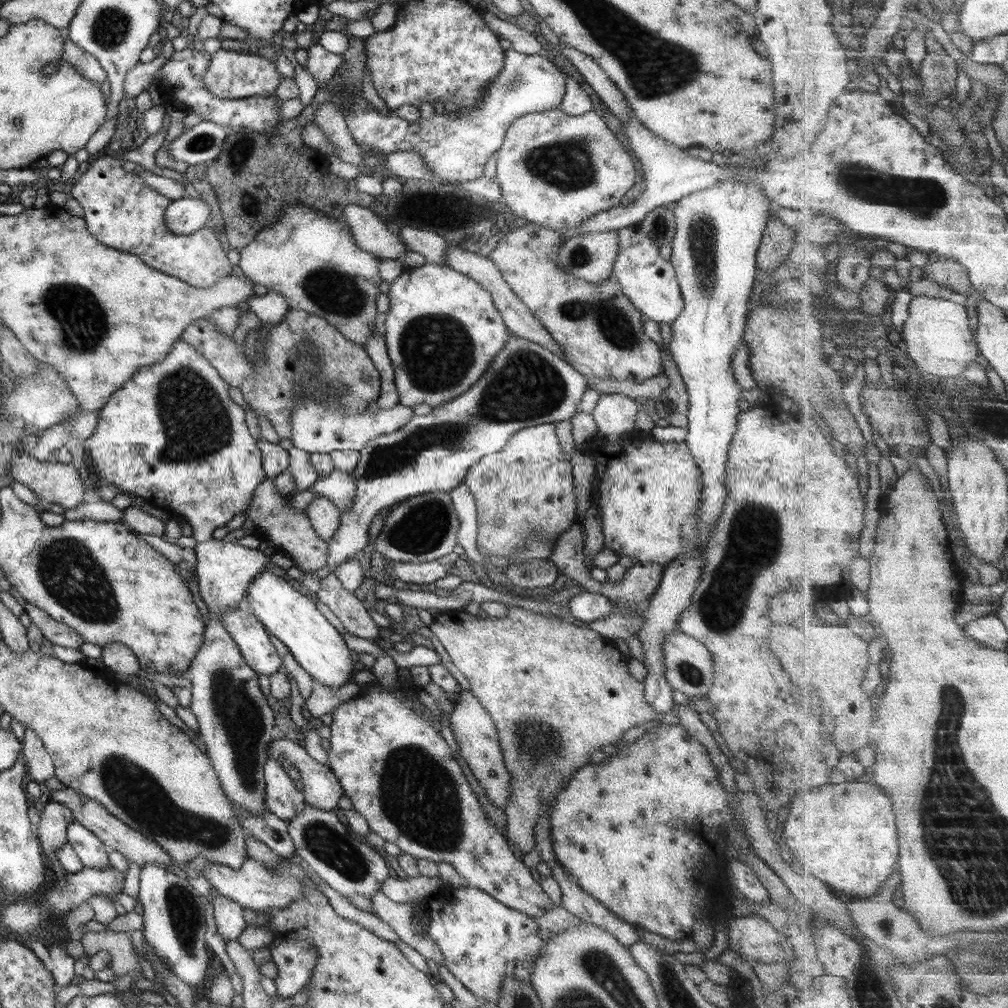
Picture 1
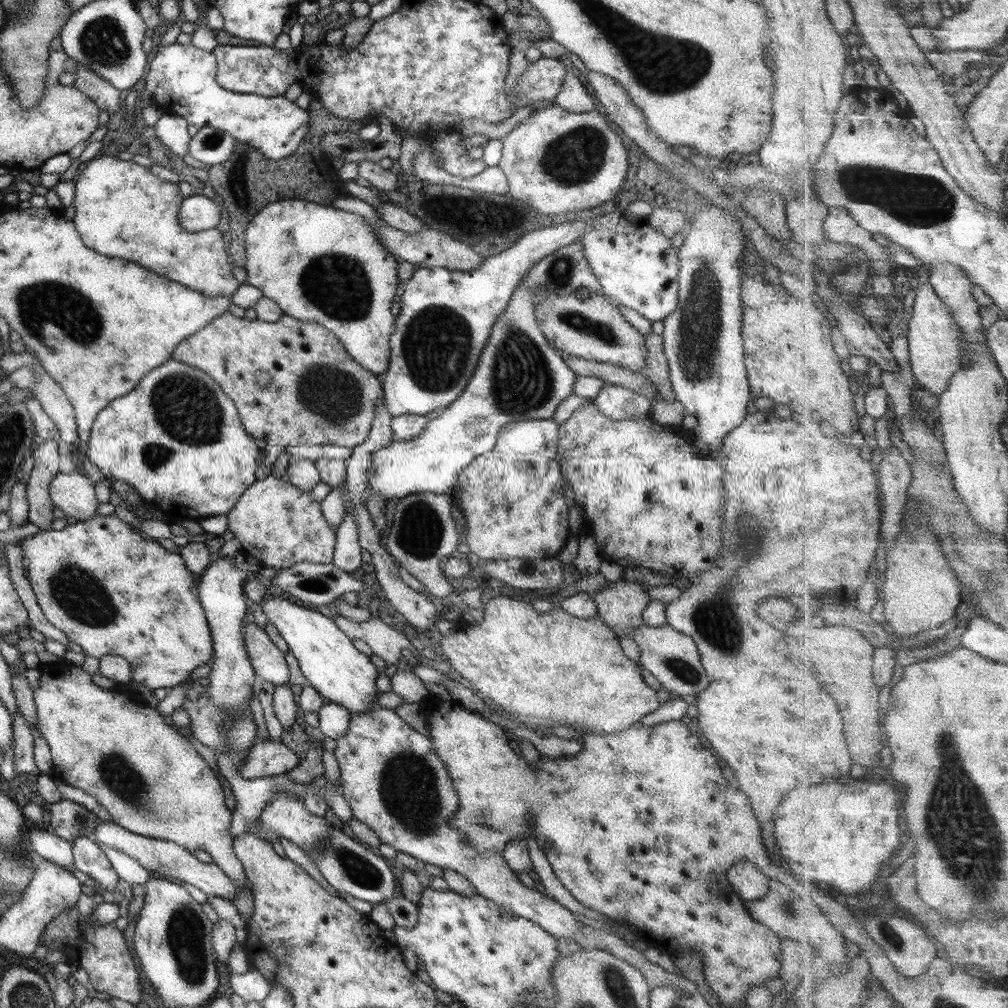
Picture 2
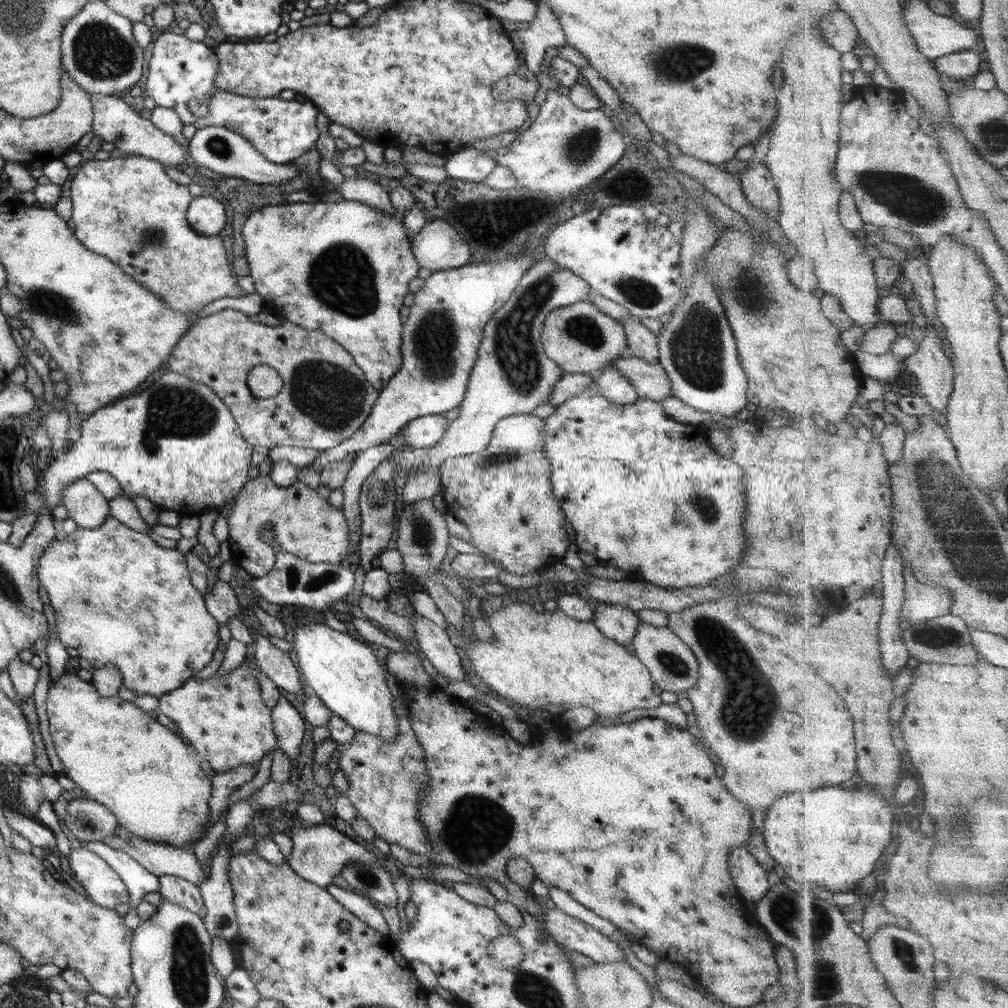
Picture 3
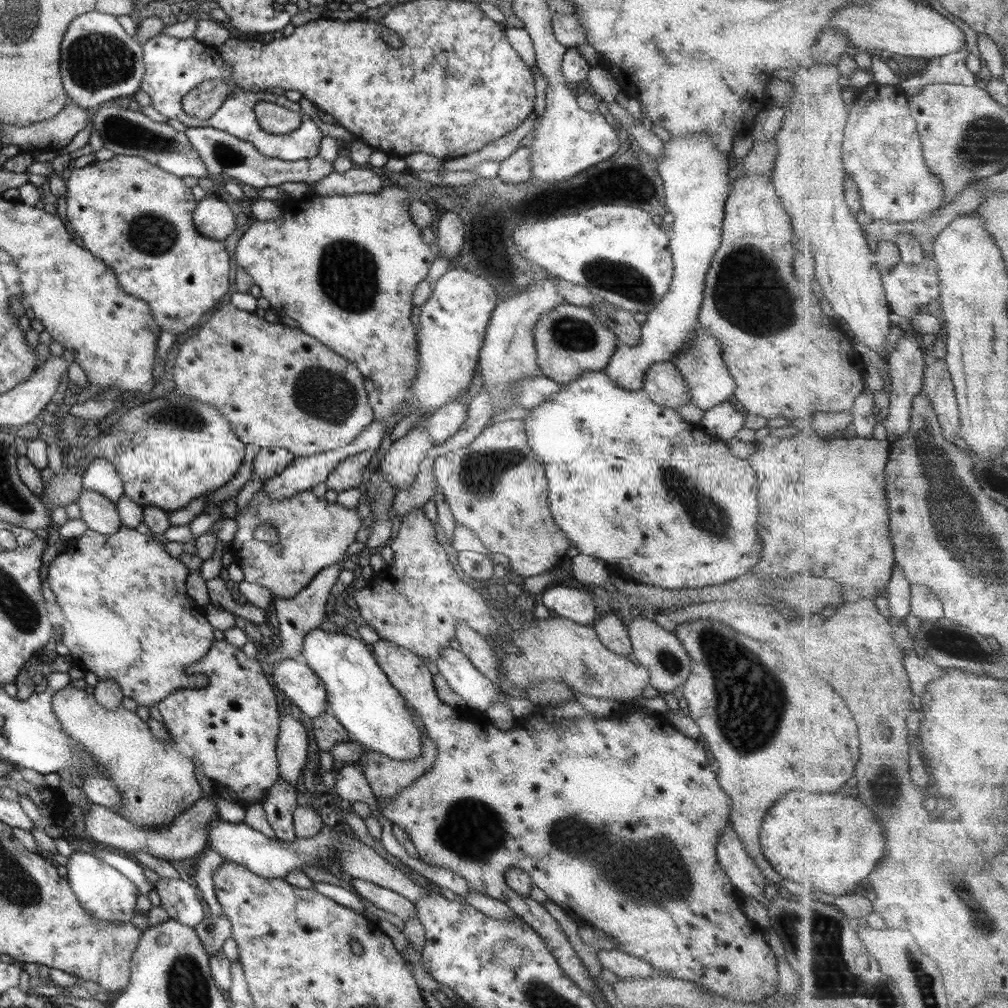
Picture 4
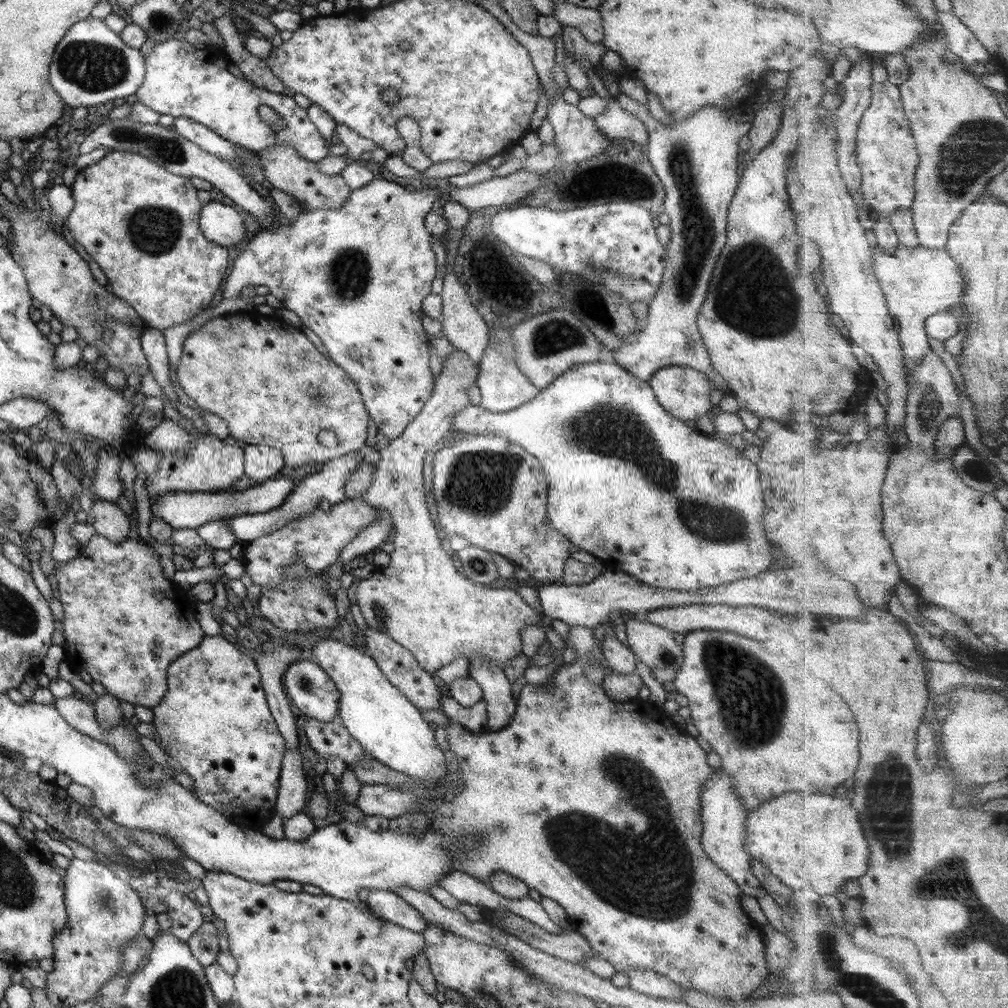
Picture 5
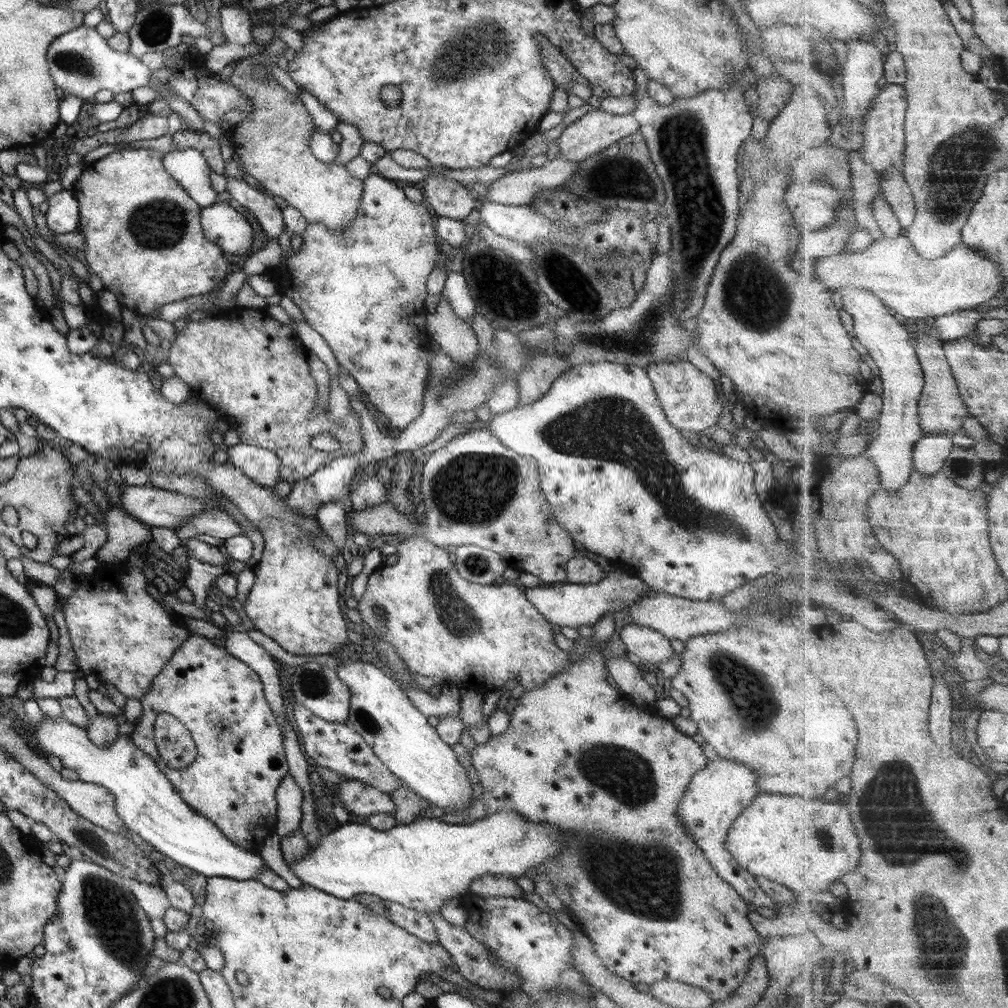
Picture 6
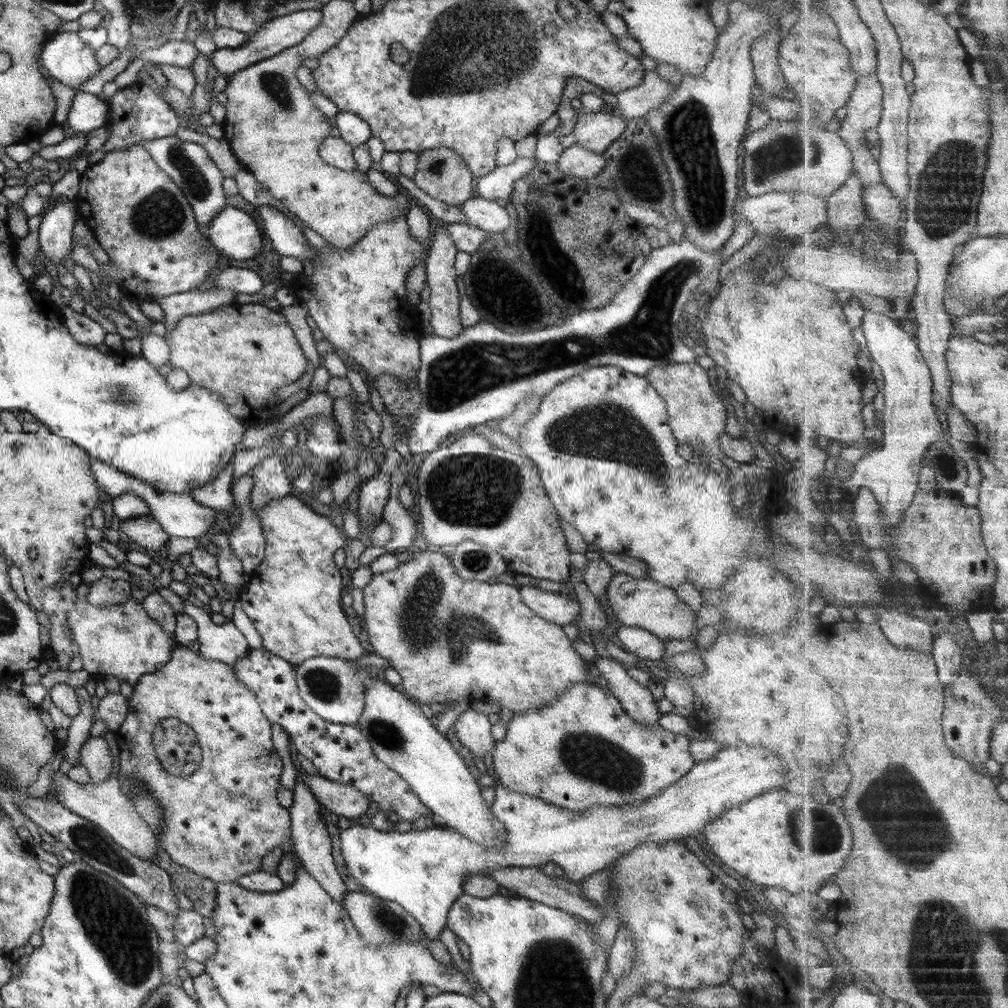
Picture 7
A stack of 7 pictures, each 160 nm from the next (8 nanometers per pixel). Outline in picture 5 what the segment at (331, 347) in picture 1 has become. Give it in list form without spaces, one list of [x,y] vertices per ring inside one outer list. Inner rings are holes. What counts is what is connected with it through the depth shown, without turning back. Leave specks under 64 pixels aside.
[[[256,310],[251,311],[250,314],[235,312],[215,316],[207,320],[202,327],[190,333],[188,338],[183,342],[181,354],[182,356],[179,358],[176,372],[179,386],[181,386],[186,396],[193,400],[201,410],[211,413],[223,420],[228,430],[228,440],[231,443],[239,445],[241,448],[243,448],[244,445],[256,444],[271,446],[281,453],[284,466],[295,469],[299,468],[299,466],[313,464],[314,462],[326,462],[349,451],[356,451],[364,445],[369,416],[361,402],[359,391],[357,391],[357,385],[347,377],[347,374],[343,373],[341,368],[337,367],[331,360],[323,357],[315,349],[312,342],[307,340],[299,328],[287,325],[281,319],[274,319],[272,316],[262,315]],[[324,430],[330,430],[336,434],[338,444],[335,448],[325,448],[318,443],[317,435]]]

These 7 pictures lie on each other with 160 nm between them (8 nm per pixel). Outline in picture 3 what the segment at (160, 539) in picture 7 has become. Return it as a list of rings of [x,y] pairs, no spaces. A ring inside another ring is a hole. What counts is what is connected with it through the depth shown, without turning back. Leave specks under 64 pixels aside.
[[[85,477],[67,485],[67,489],[64,488],[60,504],[66,508],[67,516],[75,522],[76,526],[83,529],[97,528],[110,516],[108,500],[105,500]]]

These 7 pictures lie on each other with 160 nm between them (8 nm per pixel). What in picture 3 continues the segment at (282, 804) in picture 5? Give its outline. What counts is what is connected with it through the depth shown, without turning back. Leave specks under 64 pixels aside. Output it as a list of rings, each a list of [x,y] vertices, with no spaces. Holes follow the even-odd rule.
[[[283,693],[275,705],[271,706],[272,729],[275,733],[276,748],[290,761],[299,754],[305,724],[299,712],[287,701]]]

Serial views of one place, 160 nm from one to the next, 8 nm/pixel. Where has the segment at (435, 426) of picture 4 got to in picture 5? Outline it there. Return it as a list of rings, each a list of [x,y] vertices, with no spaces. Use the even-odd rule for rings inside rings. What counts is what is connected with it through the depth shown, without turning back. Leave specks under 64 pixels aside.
[[[600,361],[591,364],[579,364],[563,372],[555,378],[544,390],[539,391],[535,398],[529,402],[503,412],[503,414],[491,414],[479,406],[471,406],[455,413],[451,417],[450,430],[458,430],[467,435],[502,435],[505,440],[520,446],[534,456],[540,463],[541,472],[546,480],[546,513],[555,530],[558,530],[569,542],[572,542],[579,551],[591,554],[595,558],[605,562],[610,570],[621,570],[630,574],[643,584],[667,590],[679,592],[693,592],[703,588],[713,588],[725,583],[737,581],[741,578],[749,578],[771,569],[774,565],[774,556],[771,554],[771,545],[762,529],[762,518],[766,511],[763,502],[761,482],[755,463],[741,455],[737,448],[715,439],[711,435],[703,435],[697,429],[692,430],[682,421],[665,413],[655,400],[655,395],[649,386],[627,374],[623,368],[619,368],[615,361],[602,363]]]

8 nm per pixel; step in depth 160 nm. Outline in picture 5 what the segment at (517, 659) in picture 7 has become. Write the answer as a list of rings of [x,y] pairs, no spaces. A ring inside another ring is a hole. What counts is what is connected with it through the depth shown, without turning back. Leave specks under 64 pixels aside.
[[[451,348],[451,354],[442,363],[441,373],[435,378],[430,398],[415,419],[403,429],[398,437],[391,439],[386,448],[379,451],[380,459],[375,467],[371,486],[361,496],[367,504],[378,510],[384,510],[391,519],[395,530],[392,547],[388,555],[390,562],[380,569],[369,569],[360,574],[360,580],[355,588],[355,604],[367,628],[381,629],[397,644],[406,648],[425,671],[433,675],[438,668],[445,667],[458,656],[467,658],[469,663],[476,656],[484,656],[490,664],[503,667],[507,660],[521,653],[521,638],[519,632],[527,626],[538,625],[542,614],[530,608],[510,587],[490,588],[487,585],[471,582],[458,569],[453,567],[451,557],[441,549],[435,525],[429,517],[422,484],[422,466],[425,452],[433,448],[439,440],[450,431],[451,417],[469,405],[467,389],[476,384],[477,370],[469,362],[463,352]],[[376,608],[382,609],[382,616],[377,617]]]

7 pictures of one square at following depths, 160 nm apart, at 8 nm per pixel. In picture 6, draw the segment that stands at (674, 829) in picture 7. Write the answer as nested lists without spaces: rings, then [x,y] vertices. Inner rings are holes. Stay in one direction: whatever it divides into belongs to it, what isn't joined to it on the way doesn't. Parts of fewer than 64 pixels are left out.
[[[721,758],[707,760],[703,768],[689,779],[678,800],[676,814],[683,829],[687,831],[687,837],[691,837],[693,844],[699,848],[717,876],[727,882],[743,901],[755,905],[757,909],[778,910],[778,904],[771,901],[758,888],[755,877],[741,868],[725,849],[725,834],[729,830],[729,824],[748,804],[751,804],[751,800],[757,794],[757,782],[755,771],[743,763]],[[499,809],[484,818],[469,824],[446,824],[433,822],[429,819],[419,819],[405,825],[380,832],[365,824],[347,822],[340,825],[327,836],[319,836],[315,849],[308,849],[299,861],[287,865],[302,885],[311,886],[315,890],[325,892],[339,900],[355,899],[357,894],[370,894],[379,897],[381,901],[395,902],[420,912],[439,914],[439,908],[445,901],[461,898],[468,894],[471,882],[484,874],[493,876],[511,876],[517,878],[530,870],[535,870],[541,863],[551,857],[557,857],[561,849],[561,838],[557,828],[551,824],[533,824],[525,820],[518,812],[511,809]]]

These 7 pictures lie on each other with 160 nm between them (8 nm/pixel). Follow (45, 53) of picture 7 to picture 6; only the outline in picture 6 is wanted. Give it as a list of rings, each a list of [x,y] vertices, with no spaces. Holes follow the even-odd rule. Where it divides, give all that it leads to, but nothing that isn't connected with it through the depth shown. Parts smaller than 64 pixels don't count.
[[[79,25],[77,28],[56,36],[47,47],[46,65],[58,92],[91,100],[98,90],[109,90],[113,95],[131,92],[135,88],[148,86],[152,70],[138,58],[127,52],[115,52],[93,26]]]

